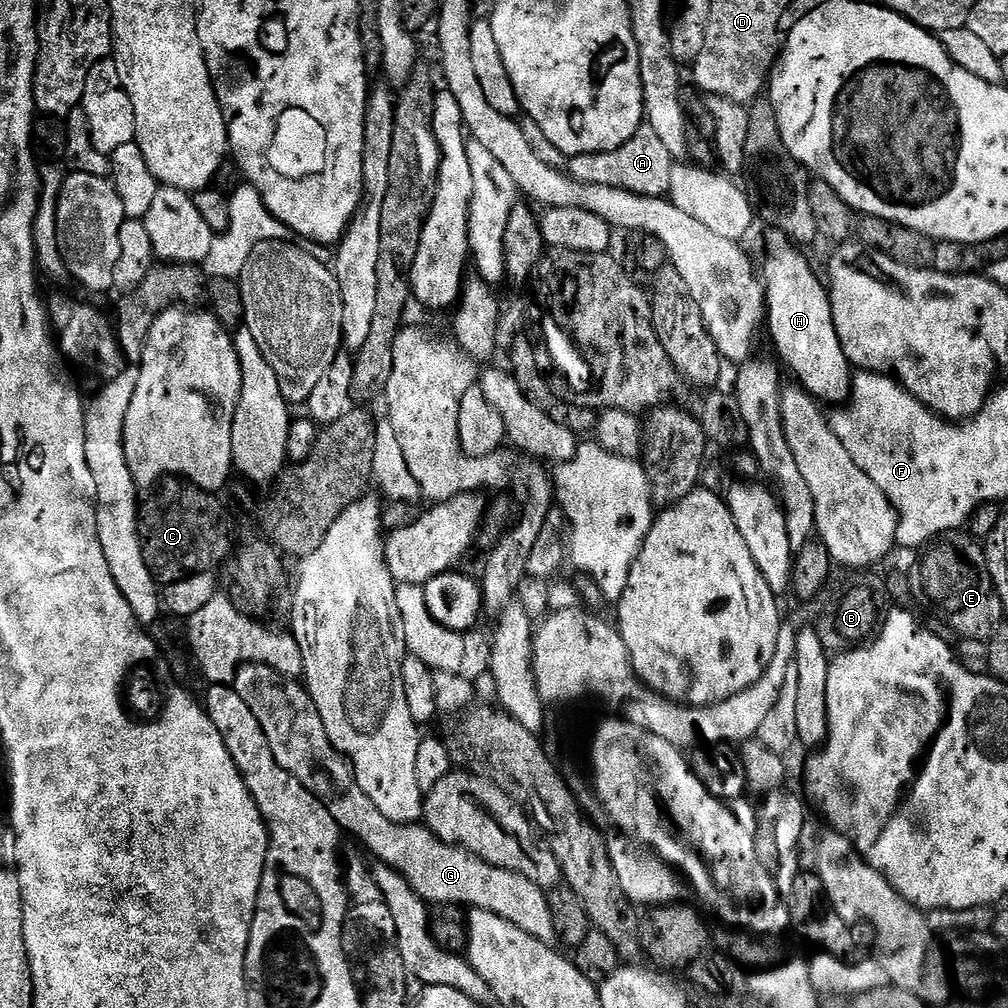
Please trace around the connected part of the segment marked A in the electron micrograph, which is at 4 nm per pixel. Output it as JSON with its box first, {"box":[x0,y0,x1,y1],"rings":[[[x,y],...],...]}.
{"box":[566,122,674,197],"rings":[[[647,122],[622,146],[605,152],[582,154],[573,156],[567,161],[566,171],[578,182],[586,182],[594,186],[612,186],[618,190],[633,192],[639,196],[667,197],[670,192],[671,168],[674,165],[670,151],[665,143],[654,134],[654,130]]]}

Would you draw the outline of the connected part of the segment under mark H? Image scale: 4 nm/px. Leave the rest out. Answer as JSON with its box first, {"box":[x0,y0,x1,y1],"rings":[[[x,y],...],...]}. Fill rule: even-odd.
{"box":[762,230,854,405],"rings":[[[775,230],[767,234],[768,261],[764,272],[762,268],[762,280],[766,285],[766,332],[772,335],[772,344],[784,359],[783,367],[788,367],[800,379],[797,380],[799,387],[821,405],[843,405],[852,394],[854,369],[834,330],[825,281],[816,277],[811,262],[786,234]]]}

